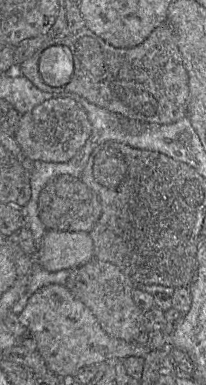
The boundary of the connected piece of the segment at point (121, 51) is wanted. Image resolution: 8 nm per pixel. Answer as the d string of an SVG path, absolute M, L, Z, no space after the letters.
M166 20L157 26L139 45L131 48L117 48L90 29L82 28L62 39L48 39L27 60L19 64L16 73L26 77L34 86L44 92L75 93L90 103L142 124L170 124L186 117L189 99L189 79L175 32Z

